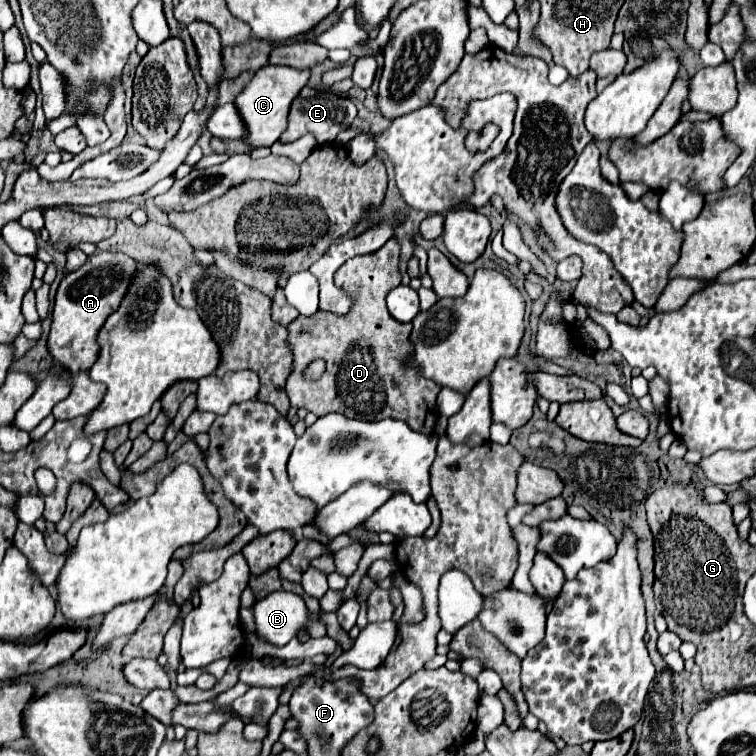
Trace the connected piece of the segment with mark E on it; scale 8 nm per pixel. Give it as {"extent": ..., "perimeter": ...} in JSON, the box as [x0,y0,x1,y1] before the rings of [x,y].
{"extent":[280,86,356,144],"perimeter":[[[304,86],[300,90],[300,94],[294,98],[292,106],[290,106],[288,126],[286,126],[284,134],[280,136],[280,142],[294,142],[294,140],[298,140],[304,134],[312,134],[318,144],[334,142],[334,138],[338,136],[338,132],[342,132],[342,130],[346,130],[346,128],[352,126],[354,118],[356,118],[356,106],[352,104],[350,98],[338,96],[334,92],[314,90],[310,86]]]}

